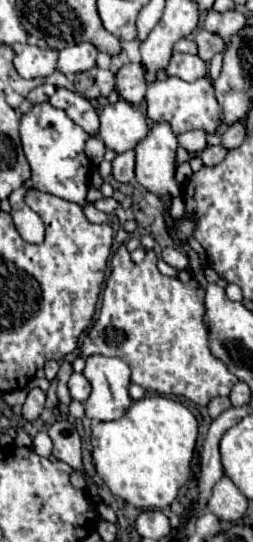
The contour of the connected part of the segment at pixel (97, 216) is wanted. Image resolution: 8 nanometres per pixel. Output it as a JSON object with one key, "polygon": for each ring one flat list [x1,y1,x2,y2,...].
{"polygon":[[86,203,82,211,84,211,86,219,90,219,92,223,106,223,106,221,108,221,108,215,106,215,106,213,102,213,102,211,98,211,92,203]]}

